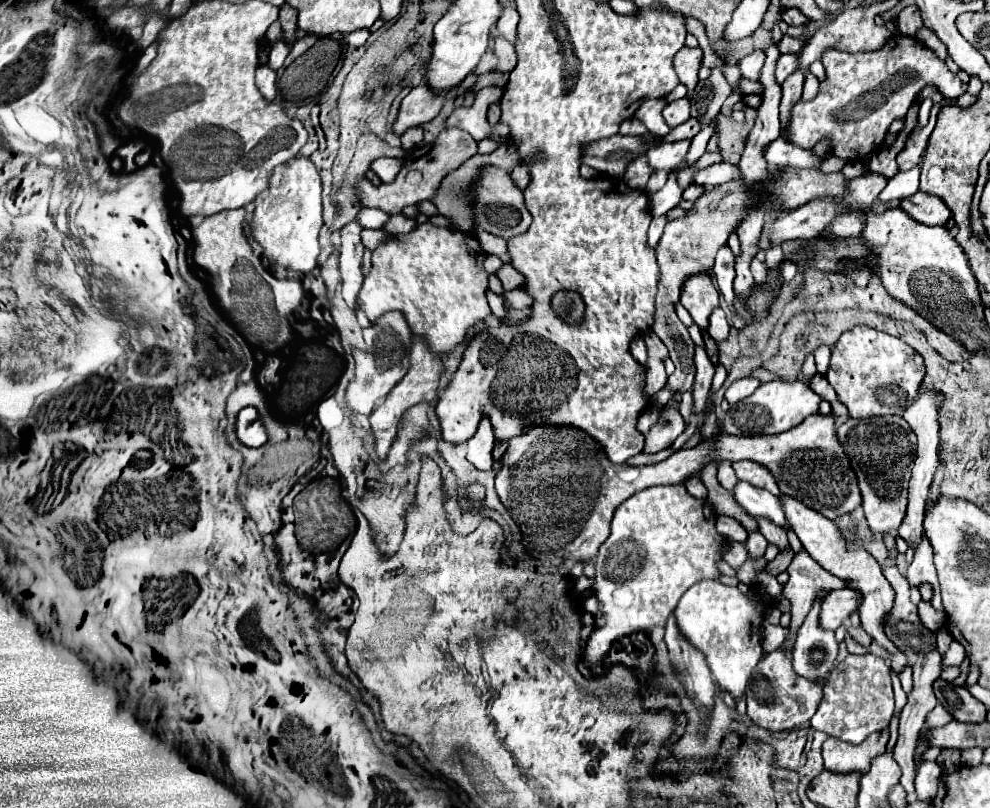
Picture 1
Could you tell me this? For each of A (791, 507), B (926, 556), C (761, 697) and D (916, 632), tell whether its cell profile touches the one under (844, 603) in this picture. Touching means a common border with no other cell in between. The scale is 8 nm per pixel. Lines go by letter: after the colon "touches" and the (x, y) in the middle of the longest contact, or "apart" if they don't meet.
A: touches (856, 592)
B: apart
C: apart
D: apart

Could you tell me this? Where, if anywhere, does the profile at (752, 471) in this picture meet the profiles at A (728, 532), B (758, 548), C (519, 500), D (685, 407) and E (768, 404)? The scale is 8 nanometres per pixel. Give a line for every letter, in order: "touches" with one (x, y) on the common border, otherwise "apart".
A: apart
B: apart
C: touches (766, 468)
D: apart
E: apart

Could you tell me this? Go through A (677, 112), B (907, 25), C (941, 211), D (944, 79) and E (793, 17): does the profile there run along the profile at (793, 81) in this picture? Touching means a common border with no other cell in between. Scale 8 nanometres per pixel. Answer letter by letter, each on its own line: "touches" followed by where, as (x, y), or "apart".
A: apart
B: apart
C: apart
D: touches (790, 111)
E: apart

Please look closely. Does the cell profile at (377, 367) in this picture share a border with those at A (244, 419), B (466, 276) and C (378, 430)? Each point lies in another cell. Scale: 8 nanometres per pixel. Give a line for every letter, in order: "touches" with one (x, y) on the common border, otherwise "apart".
A: apart
B: touches (392, 311)
C: touches (396, 383)

